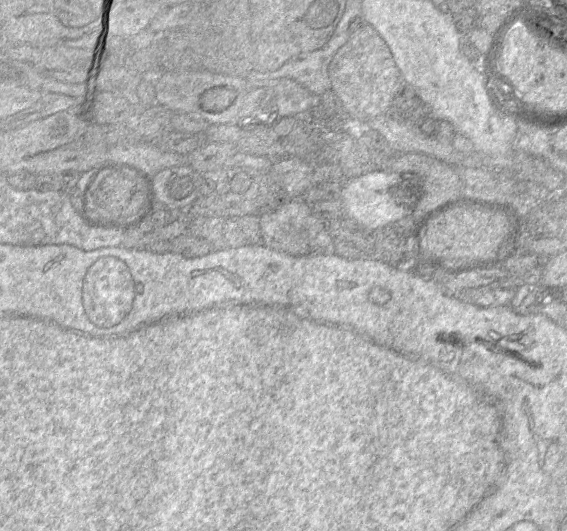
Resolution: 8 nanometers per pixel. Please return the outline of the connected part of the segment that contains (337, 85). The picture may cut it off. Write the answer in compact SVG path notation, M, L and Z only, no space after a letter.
M369 24L353 32L339 48L329 65L329 77L331 90L354 122L365 122L386 114L404 82L389 47Z

